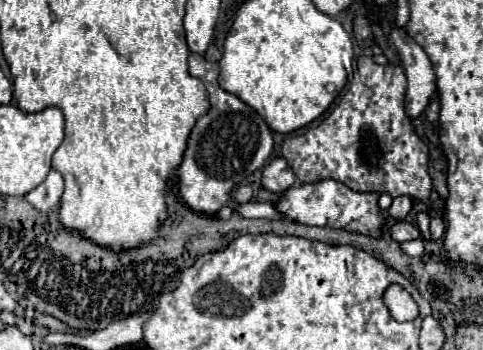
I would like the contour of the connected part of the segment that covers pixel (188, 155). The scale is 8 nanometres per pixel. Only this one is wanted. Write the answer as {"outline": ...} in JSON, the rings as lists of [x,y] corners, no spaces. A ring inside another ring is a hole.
{"outline":[[[190,53],[188,57],[188,71],[192,77],[200,79],[206,85],[210,109],[204,117],[196,121],[196,125],[190,131],[188,145],[184,151],[182,163],[176,167],[176,177],[180,183],[180,197],[184,203],[204,215],[216,215],[222,207],[230,207],[242,217],[254,217],[254,219],[280,219],[280,213],[270,203],[234,203],[230,197],[230,191],[234,185],[244,181],[248,175],[264,167],[268,161],[274,139],[272,131],[266,125],[266,121],[244,101],[240,101],[236,95],[226,93],[218,85],[220,67],[218,63],[208,63],[202,55]]]}

